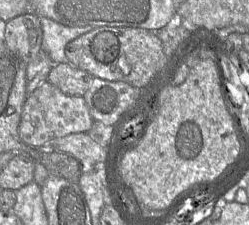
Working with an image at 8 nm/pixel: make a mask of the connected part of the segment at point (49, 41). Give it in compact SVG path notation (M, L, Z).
M47 17L39 18L43 31L41 50L49 54L54 64L67 63L66 45L95 28L90 25L68 27Z

